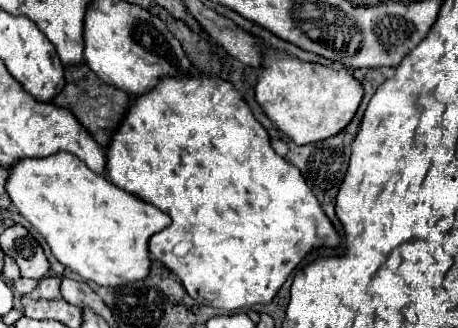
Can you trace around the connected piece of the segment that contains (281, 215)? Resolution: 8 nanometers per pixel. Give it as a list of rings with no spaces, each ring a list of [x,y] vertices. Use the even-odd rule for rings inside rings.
[[[180,76],[180,80],[160,80],[160,84],[156,84],[156,88],[150,94],[144,94],[144,96],[136,98],[132,102],[132,108],[128,110],[128,116],[124,118],[124,124],[116,130],[116,136],[112,136],[112,144],[106,150],[106,158],[108,158],[108,164],[106,164],[108,166],[108,180],[112,184],[126,190],[128,194],[138,196],[144,202],[150,202],[158,210],[168,212],[168,216],[172,218],[172,224],[168,228],[164,228],[162,232],[152,236],[150,252],[156,256],[156,260],[164,262],[166,268],[172,270],[180,278],[186,292],[198,304],[206,304],[206,306],[212,306],[212,308],[222,308],[222,310],[228,310],[228,312],[240,310],[240,308],[252,308],[256,304],[268,304],[268,302],[272,302],[272,298],[276,296],[280,286],[286,282],[290,272],[314,248],[322,248],[322,246],[324,248],[336,248],[340,244],[340,236],[338,236],[336,228],[332,226],[328,216],[322,212],[316,196],[308,188],[308,184],[302,178],[300,170],[274,152],[268,132],[252,116],[248,104],[240,96],[240,92],[236,92],[236,88],[232,84],[222,82],[214,76]]]

